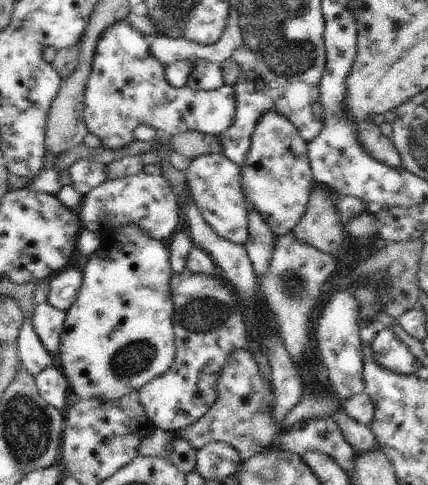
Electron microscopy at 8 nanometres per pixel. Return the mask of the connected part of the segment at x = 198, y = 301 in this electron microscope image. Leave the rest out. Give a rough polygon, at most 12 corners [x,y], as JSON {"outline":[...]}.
{"outline":[[173,273],[175,361],[139,389],[150,424],[194,426],[217,401],[241,299],[216,275]]}

